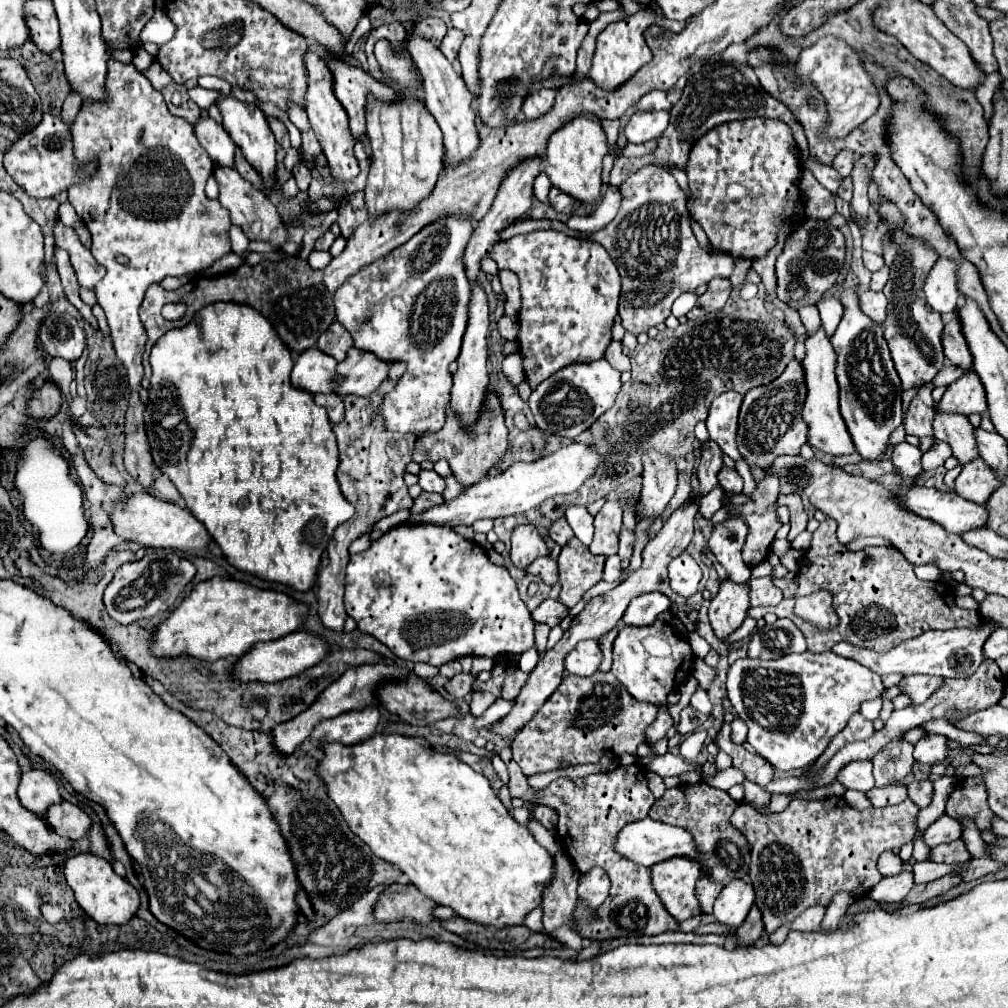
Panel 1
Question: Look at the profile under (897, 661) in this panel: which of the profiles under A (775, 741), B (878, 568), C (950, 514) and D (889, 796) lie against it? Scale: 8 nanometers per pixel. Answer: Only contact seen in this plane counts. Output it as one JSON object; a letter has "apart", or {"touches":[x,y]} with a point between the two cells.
{"A":{"touches":[856,661]},"B":{"touches":[905,639]},"C":"apart","D":"apart"}

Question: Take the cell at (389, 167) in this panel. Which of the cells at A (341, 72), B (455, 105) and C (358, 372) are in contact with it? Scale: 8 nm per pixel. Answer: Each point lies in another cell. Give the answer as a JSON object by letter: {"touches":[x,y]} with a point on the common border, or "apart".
{"A":{"touches":[366,114]},"B":{"touches":[425,103]},"C":"apart"}

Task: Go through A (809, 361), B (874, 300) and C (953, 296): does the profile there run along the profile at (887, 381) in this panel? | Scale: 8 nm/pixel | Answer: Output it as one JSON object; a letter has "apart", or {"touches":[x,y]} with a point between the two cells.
{"A":{"touches":[838,395]},"B":{"touches":[866,312]},"C":"apart"}

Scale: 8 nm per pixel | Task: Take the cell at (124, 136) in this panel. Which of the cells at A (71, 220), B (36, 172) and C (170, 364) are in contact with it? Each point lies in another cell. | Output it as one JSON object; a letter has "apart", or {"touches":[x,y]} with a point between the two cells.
{"A":{"touches":[76,212]},"B":{"touches":[72,149]},"C":{"touches":[148,442]}}

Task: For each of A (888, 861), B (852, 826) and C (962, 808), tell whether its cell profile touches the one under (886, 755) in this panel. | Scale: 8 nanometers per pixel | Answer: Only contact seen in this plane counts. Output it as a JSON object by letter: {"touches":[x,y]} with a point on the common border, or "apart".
{"A":"apart","B":"apart","C":"apart"}

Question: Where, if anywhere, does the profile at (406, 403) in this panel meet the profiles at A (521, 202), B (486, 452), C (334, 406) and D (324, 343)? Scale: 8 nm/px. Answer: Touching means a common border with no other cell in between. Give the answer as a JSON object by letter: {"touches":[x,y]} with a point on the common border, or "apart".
{"A":{"touches":[464,254]},"B":{"touches":[438,430]},"C":"apart","D":{"touches":[347,331]}}

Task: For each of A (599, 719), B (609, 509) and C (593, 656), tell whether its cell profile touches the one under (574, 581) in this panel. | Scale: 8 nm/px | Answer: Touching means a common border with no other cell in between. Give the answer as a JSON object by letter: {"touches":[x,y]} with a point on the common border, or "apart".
{"A":"apart","B":{"touches":[594,554]},"C":"apart"}

